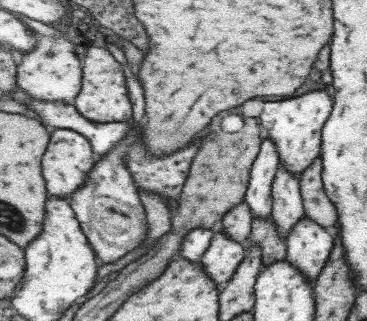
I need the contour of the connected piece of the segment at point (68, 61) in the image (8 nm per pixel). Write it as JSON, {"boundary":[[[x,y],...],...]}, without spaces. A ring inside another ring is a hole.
{"boundary":[[[33,31],[33,36],[37,40],[33,51],[23,53],[21,63],[16,65],[16,87],[39,101],[63,101],[73,105],[81,83],[81,65],[75,56],[73,44],[65,35],[52,37]]]}

